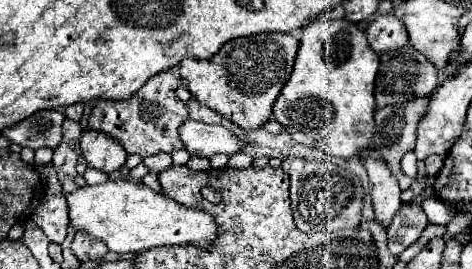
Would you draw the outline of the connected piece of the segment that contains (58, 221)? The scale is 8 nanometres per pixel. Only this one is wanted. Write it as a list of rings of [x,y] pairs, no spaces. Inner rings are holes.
[[[45,195],[31,219],[45,231],[52,243],[61,244],[67,236],[68,206],[55,195]]]

